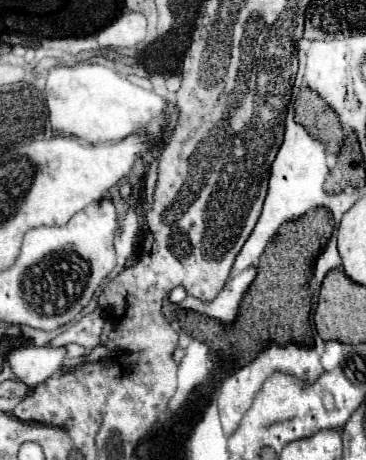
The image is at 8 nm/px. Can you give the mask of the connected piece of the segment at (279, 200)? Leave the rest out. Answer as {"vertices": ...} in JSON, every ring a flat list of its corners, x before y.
{"vertices":[[301,38,297,43,298,55,298,72,295,78,295,82,292,88,291,100,287,106,287,115,285,118,285,134,284,140,271,164,271,172,269,172,269,190,267,190,267,198,265,198,265,204,263,204,263,212,257,220,257,226,253,228,251,236,247,238,245,246,241,248,235,264,233,264,233,270,231,270,231,276,237,276,239,272,247,270,249,266,257,264,259,256,263,254,263,250,267,248,267,244,273,240,273,236,277,234,277,230,281,228,281,224,285,222,291,222,291,220,297,220,301,218,305,212,309,210,315,210,315,208,325,208,325,196,321,194,323,190,323,182,329,174,327,170,327,154,325,154,325,144,323,142,317,142,313,140,307,130,303,126,299,126,293,117,293,104,296,99,298,90,305,86,305,68,307,68,307,52,311,48,313,42,331,42,329,41,310,41,305,38]]}

